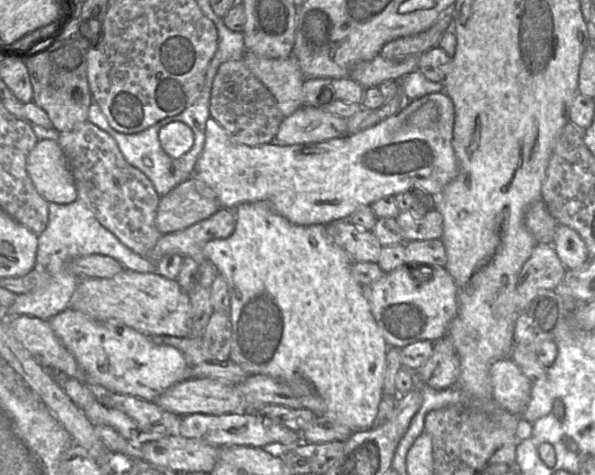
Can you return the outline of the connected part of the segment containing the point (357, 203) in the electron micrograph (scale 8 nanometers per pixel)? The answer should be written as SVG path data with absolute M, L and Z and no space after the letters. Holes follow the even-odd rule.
M444 91L406 101L397 114L365 131L312 144L237 144L228 137L223 127L210 117L206 122L205 144L192 177L212 188L221 208L234 210L240 204L266 202L295 225L327 226L335 220L348 220L360 206L372 205L383 197L396 196L411 189L420 188L433 196L439 196L444 187L458 174L458 161L452 146L453 126L454 105ZM427 102L434 102L438 107L439 117L436 123L426 129L410 125L410 115Z

